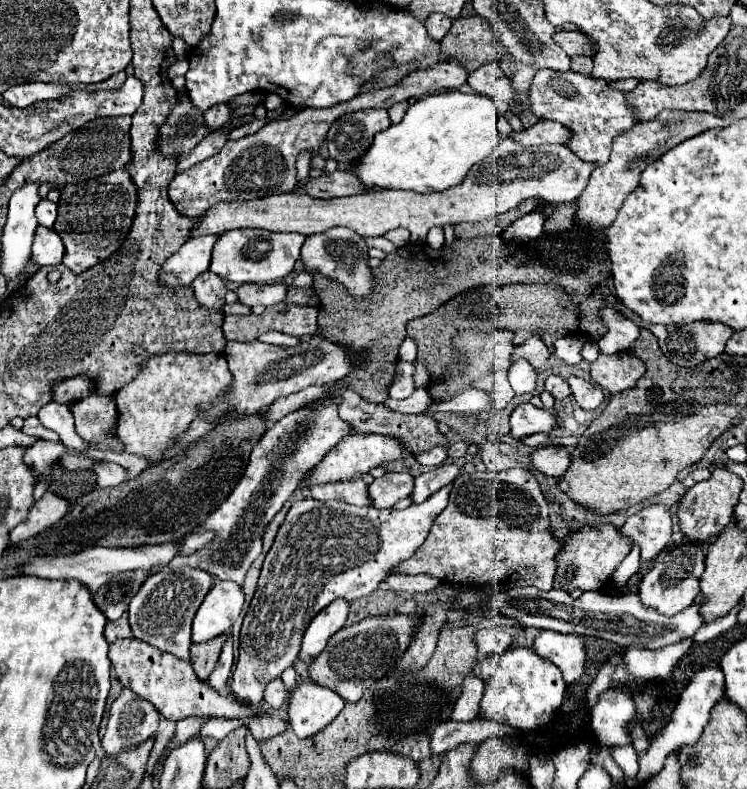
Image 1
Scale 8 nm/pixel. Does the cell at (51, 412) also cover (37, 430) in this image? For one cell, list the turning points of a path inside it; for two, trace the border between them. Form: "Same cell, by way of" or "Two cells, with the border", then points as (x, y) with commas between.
Two cells, with the border (37, 416), (40, 420), (40, 423), (42, 423), (44, 427), (47, 427), (48, 429), (55, 431), (59, 435), (60, 442)

